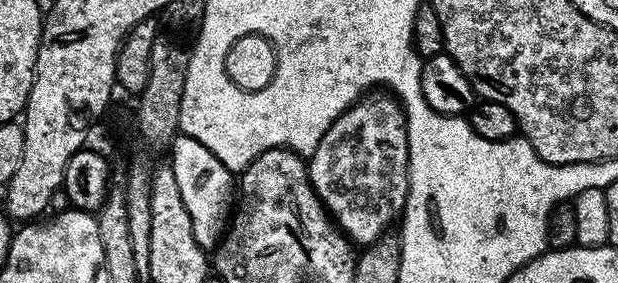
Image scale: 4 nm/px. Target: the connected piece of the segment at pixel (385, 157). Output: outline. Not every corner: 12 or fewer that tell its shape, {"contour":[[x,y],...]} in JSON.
{"contour":[[365,95],[306,160],[353,245],[385,235],[408,200],[408,127]]}

